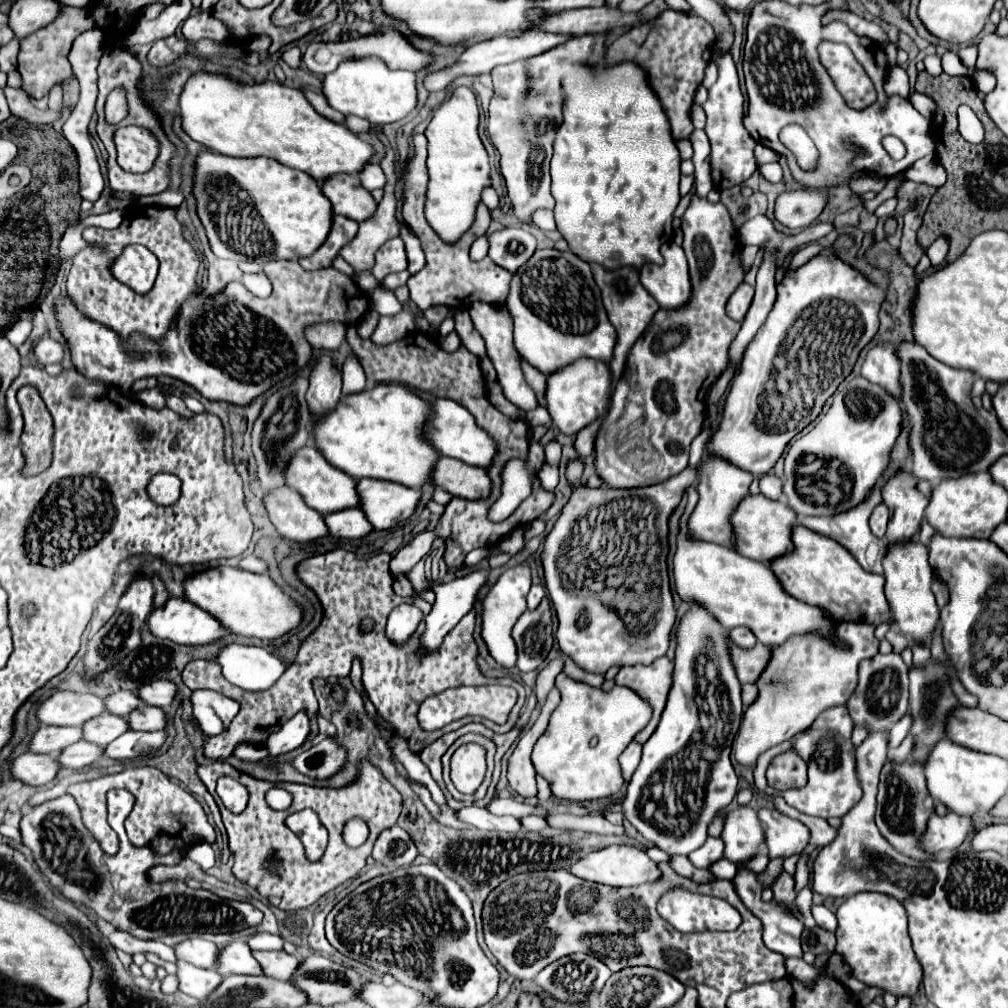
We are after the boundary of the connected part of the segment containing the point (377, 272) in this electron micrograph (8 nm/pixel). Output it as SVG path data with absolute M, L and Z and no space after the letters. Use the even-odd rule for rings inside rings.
M391 238L387 240L379 250L377 250L377 256L375 256L375 266L371 268L371 274L383 282L383 278L387 274L393 274L393 272L403 272L407 270L407 256L405 256L405 244L399 240L399 238Z

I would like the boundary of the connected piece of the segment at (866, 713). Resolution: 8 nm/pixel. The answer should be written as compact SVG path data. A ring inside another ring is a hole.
M877 654L875 658L863 660L859 666L859 684L847 702L849 714L855 724L863 724L869 732L877 728L891 728L909 708L909 670L899 654Z

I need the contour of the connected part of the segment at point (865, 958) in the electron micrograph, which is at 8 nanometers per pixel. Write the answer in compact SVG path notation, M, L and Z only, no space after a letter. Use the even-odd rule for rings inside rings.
M877 892L855 894L839 906L837 922L835 952L843 956L853 978L867 986L881 986L897 998L913 996L917 992L923 970L913 954L911 938L907 934L907 912L899 900Z

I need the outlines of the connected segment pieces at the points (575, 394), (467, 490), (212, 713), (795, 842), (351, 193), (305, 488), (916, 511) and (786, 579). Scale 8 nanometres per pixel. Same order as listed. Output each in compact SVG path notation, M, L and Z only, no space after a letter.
M579 358L575 360L575 364L567 364L547 376L545 388L547 410L553 418L555 428L559 428L563 434L575 434L583 426L605 416L609 408L609 394L611 394L611 372L609 366L603 364L601 360Z
M439 458L433 472L431 484L447 490L451 496L463 496L469 500L477 500L489 496L491 482L483 468L463 464L451 458Z
M193 690L191 694L193 716L209 736L221 734L239 712L239 704L213 690Z
M759 810L759 820L765 828L771 860L785 860L801 854L809 844L809 828L799 820L787 818L777 810Z
M335 174L319 182L323 196L331 202L335 214L347 216L355 222L363 222L375 214L375 200L359 184L355 174Z
M313 444L303 446L299 452L295 452L285 468L285 484L293 490L297 490L305 504L311 506L313 510L327 514L327 512L339 512L343 508L353 508L359 506L359 498L357 498L357 482L347 476L345 472L333 468L331 464L327 464L327 460L317 452L317 448Z
M899 472L887 488L883 488L883 502L891 512L885 540L889 544L903 544L913 540L923 522L927 498L917 492L917 478L911 472Z
M797 524L791 532L793 550L785 556L779 556L769 562L769 568L781 582L783 590L807 604L829 610L835 618L847 620L867 620L873 624L881 624L889 620L889 604L883 594L885 578L879 574L863 572L857 560L843 548L839 542L813 532L801 524Z

